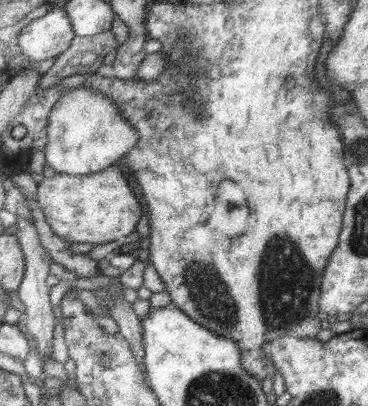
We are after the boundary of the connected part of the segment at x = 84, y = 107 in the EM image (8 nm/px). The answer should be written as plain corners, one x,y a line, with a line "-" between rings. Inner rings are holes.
79,87
65,93
50,112
49,143
44,152
47,164
56,174
85,176
119,164
138,139
139,134
122,117
112,100
101,92

